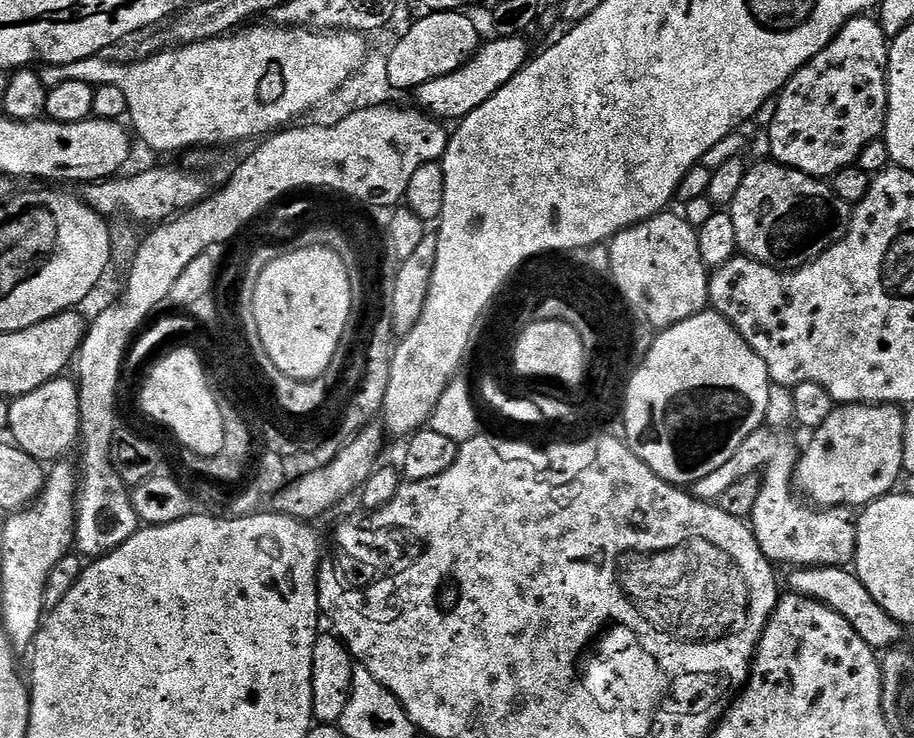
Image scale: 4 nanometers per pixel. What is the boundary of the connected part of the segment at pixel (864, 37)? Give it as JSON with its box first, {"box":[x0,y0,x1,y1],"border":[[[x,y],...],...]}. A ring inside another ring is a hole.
{"box":[766,14,890,178],"border":[[[865,14],[856,16],[852,20],[848,20],[842,26],[842,30],[829,42],[820,53],[810,61],[806,66],[802,66],[802,70],[798,70],[787,84],[780,89],[778,93],[778,114],[774,117],[774,122],[770,123],[766,129],[768,136],[768,148],[772,151],[771,159],[777,164],[784,164],[788,168],[793,168],[799,172],[804,172],[807,176],[815,176],[817,178],[831,178],[837,172],[844,168],[853,167],[857,163],[856,160],[864,151],[871,149],[884,135],[884,119],[888,116],[888,45],[890,37],[885,34],[880,25],[879,19],[873,18],[871,15]]]}

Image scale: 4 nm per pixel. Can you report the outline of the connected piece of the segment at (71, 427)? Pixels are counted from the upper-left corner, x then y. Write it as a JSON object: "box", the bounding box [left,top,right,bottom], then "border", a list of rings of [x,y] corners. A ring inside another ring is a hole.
{"box":[8,379,80,462],"border":[[[75,379],[46,382],[32,393],[13,399],[8,405],[8,432],[16,447],[41,462],[56,462],[77,447],[80,439],[80,389]]]}

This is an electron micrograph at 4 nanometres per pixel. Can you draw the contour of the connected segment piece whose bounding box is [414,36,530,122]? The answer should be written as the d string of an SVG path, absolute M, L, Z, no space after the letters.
M524 36L492 38L489 44L487 41L483 46L477 48L476 53L458 70L414 89L415 107L427 112L429 116L436 117L441 122L463 120L465 116L478 110L478 106L482 106L482 102L486 102L494 94L498 94L498 90L502 90L502 86L506 86L506 82L510 82L510 78L514 78L514 74L523 70L530 59L526 41Z

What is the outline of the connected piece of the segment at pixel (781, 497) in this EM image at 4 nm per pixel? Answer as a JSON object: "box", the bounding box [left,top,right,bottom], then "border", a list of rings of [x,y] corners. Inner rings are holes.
{"box":[694,430,856,569],"border":[[[761,430],[750,434],[740,448],[739,454],[722,470],[714,470],[694,485],[697,500],[715,502],[727,490],[747,476],[762,473],[758,502],[750,517],[750,527],[756,536],[758,546],[773,566],[793,564],[793,569],[802,568],[848,568],[856,559],[856,526],[847,511],[838,508],[817,510],[815,507],[800,505],[801,497],[794,491],[794,477],[798,448],[776,430]],[[763,468],[768,468],[763,472]],[[800,499],[800,500],[799,500]]]}

